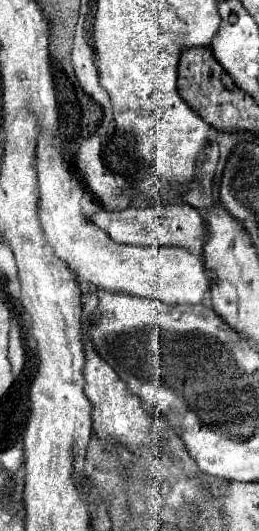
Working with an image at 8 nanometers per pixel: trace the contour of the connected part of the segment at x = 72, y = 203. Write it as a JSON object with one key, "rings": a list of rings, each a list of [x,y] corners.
{"rings":[[[40,135],[36,149],[38,189],[40,189],[40,223],[48,243],[56,255],[64,259],[72,271],[76,271],[82,285],[94,285],[104,291],[150,297],[164,303],[188,303],[198,305],[204,295],[212,291],[216,277],[204,267],[204,257],[188,253],[178,247],[140,247],[120,245],[94,227],[80,205],[80,191],[66,191],[66,171],[62,169],[62,157],[46,135]]]}

